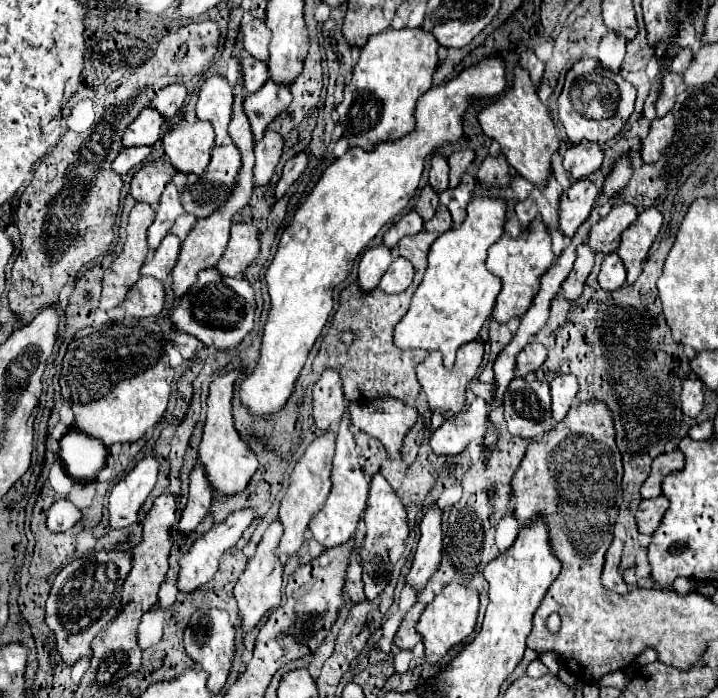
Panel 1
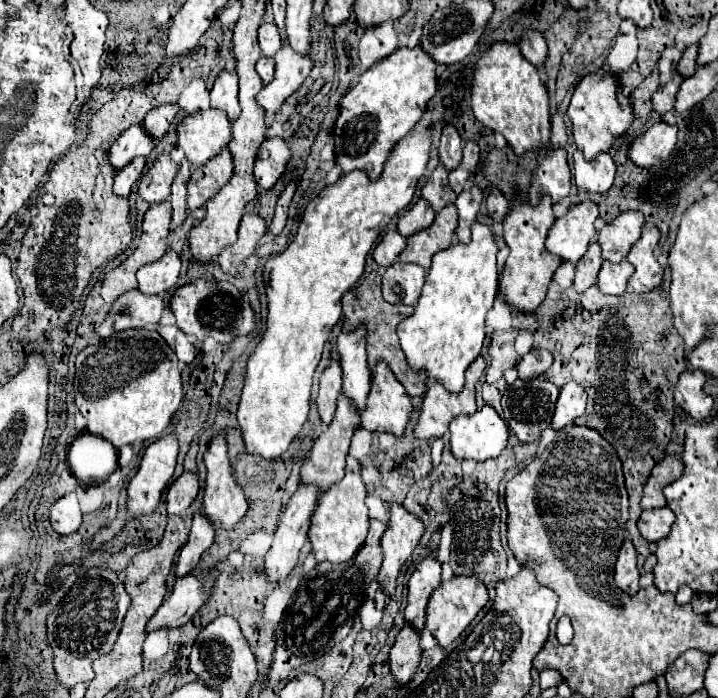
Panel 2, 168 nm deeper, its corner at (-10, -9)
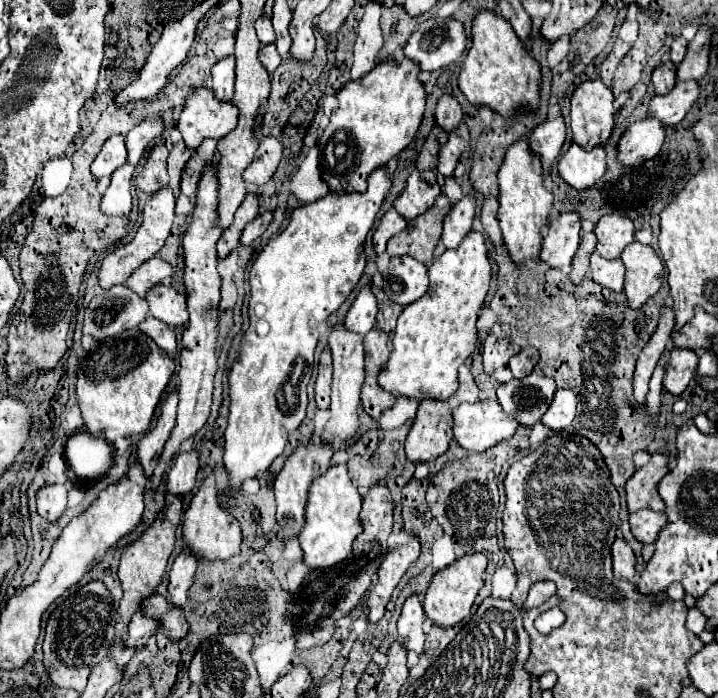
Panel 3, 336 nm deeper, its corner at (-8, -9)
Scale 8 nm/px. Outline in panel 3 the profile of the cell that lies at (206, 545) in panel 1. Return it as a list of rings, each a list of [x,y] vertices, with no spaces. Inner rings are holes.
[[[136,612],[130,618],[128,624],[128,636],[124,640],[124,646],[128,648],[142,648],[150,636],[154,636],[160,630],[160,624],[148,616],[144,616],[142,612]]]

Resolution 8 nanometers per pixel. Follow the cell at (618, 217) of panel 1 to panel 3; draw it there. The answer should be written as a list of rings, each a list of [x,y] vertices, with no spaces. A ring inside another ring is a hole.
[[[608,214],[596,224],[594,234],[598,238],[596,252],[604,258],[618,258],[634,240],[634,224],[626,216]]]

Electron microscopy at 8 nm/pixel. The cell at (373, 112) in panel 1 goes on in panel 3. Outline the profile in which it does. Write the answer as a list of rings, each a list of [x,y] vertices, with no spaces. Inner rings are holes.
[[[406,58],[400,64],[380,62],[364,78],[360,78],[356,82],[348,82],[336,94],[338,108],[332,110],[330,124],[324,128],[324,134],[318,140],[318,148],[322,152],[322,158],[320,158],[322,178],[328,184],[330,192],[336,192],[336,194],[364,192],[368,174],[380,166],[386,166],[390,158],[398,156],[414,140],[418,126],[422,122],[424,104],[426,104],[426,92],[424,92],[422,82],[418,80],[418,72],[420,72],[418,64],[412,60],[406,60]]]

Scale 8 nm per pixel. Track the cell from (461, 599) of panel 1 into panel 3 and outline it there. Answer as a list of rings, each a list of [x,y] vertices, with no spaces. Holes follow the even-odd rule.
[[[472,552],[472,554],[464,554],[462,558],[458,558],[454,564],[442,568],[440,572],[434,574],[430,586],[428,586],[428,592],[424,596],[424,612],[426,616],[442,626],[442,628],[450,628],[454,624],[458,624],[472,608],[474,604],[474,598],[478,594],[478,590],[482,588],[484,580],[482,580],[482,574],[486,570],[486,554],[482,552]]]

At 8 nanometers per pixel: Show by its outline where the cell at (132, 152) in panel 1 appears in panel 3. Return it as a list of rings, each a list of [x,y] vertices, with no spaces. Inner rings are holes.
[[[124,164],[112,174],[112,182],[100,200],[100,210],[106,216],[128,216],[132,208],[130,182],[134,176],[134,166]]]

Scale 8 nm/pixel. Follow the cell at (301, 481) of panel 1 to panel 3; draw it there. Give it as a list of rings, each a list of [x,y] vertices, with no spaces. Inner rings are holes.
[[[344,322],[334,324],[330,330],[328,346],[334,358],[334,382],[332,382],[332,404],[330,404],[330,420],[322,432],[322,442],[332,442],[340,446],[348,438],[352,438],[358,430],[358,406],[360,406],[360,390],[364,384],[364,340],[356,332],[348,332]]]

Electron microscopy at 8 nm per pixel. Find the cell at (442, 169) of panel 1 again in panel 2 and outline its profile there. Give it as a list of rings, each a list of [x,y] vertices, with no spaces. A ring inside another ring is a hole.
[[[446,126],[444,132],[442,132],[442,140],[440,140],[440,164],[452,172],[460,162],[462,162],[462,148],[464,148],[464,142],[462,138],[458,136],[456,128],[454,126]]]

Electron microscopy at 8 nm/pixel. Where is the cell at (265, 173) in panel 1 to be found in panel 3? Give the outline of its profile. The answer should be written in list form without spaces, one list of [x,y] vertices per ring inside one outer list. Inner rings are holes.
[[[264,136],[256,150],[254,162],[244,170],[244,180],[256,186],[266,184],[274,176],[280,158],[282,158],[280,140],[276,140],[274,136]]]

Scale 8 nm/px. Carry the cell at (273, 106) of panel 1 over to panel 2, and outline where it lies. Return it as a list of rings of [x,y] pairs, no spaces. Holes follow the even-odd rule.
[[[282,48],[276,56],[276,74],[274,80],[264,86],[264,90],[256,96],[258,104],[264,108],[266,116],[274,116],[280,112],[282,104],[286,102],[286,98],[290,98],[306,80],[310,68],[312,68],[312,60],[308,56],[296,56],[292,52],[292,48]]]

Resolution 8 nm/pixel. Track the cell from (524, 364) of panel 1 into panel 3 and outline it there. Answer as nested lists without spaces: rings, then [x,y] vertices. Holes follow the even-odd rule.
[[[528,346],[528,348],[520,350],[516,356],[510,358],[508,368],[512,370],[514,378],[524,378],[524,376],[528,376],[534,370],[536,364],[538,364],[538,350]]]

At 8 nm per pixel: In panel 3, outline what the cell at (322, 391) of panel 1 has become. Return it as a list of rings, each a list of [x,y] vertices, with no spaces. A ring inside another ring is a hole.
[[[328,348],[322,352],[318,360],[318,376],[316,376],[316,404],[320,410],[330,406],[330,384],[332,384],[332,354]]]

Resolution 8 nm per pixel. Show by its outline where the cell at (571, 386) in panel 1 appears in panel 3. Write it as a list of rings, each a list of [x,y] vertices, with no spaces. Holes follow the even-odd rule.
[[[558,388],[554,394],[554,400],[550,402],[546,414],[540,418],[540,422],[544,426],[548,426],[550,430],[564,430],[572,424],[574,416],[576,416],[576,396],[570,390]]]

